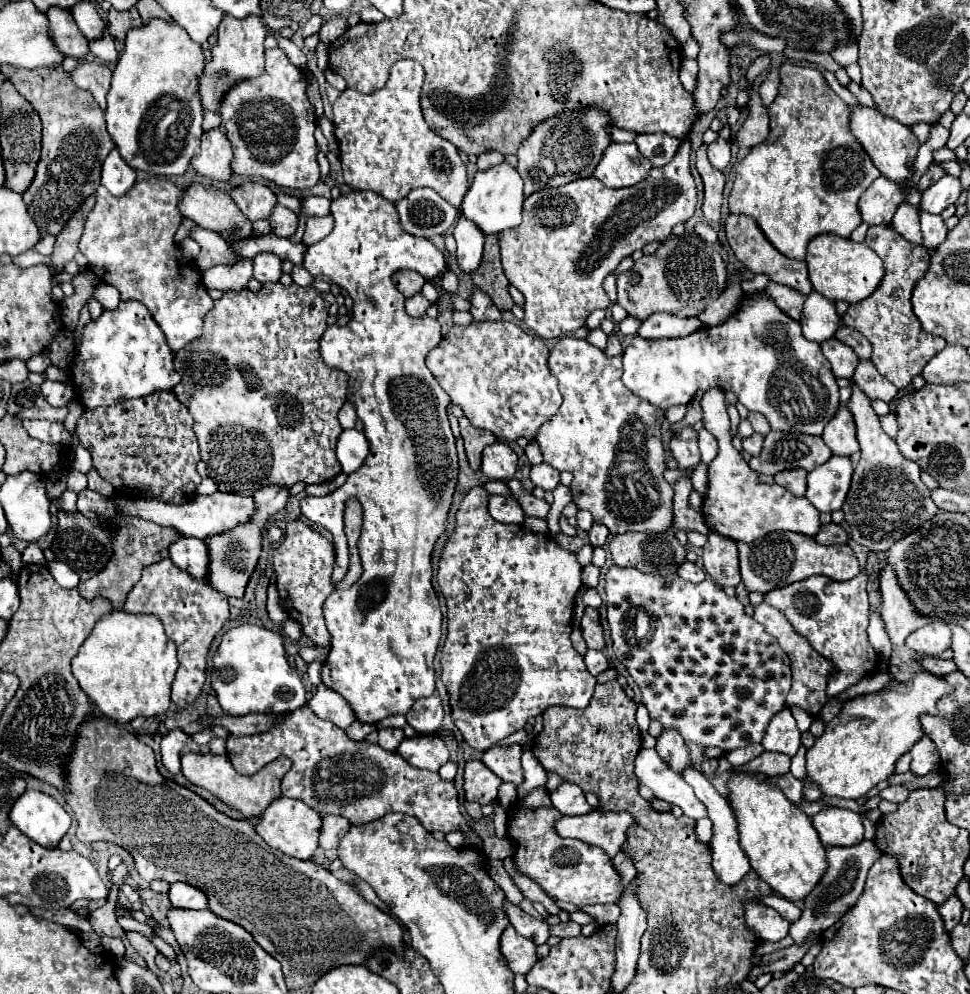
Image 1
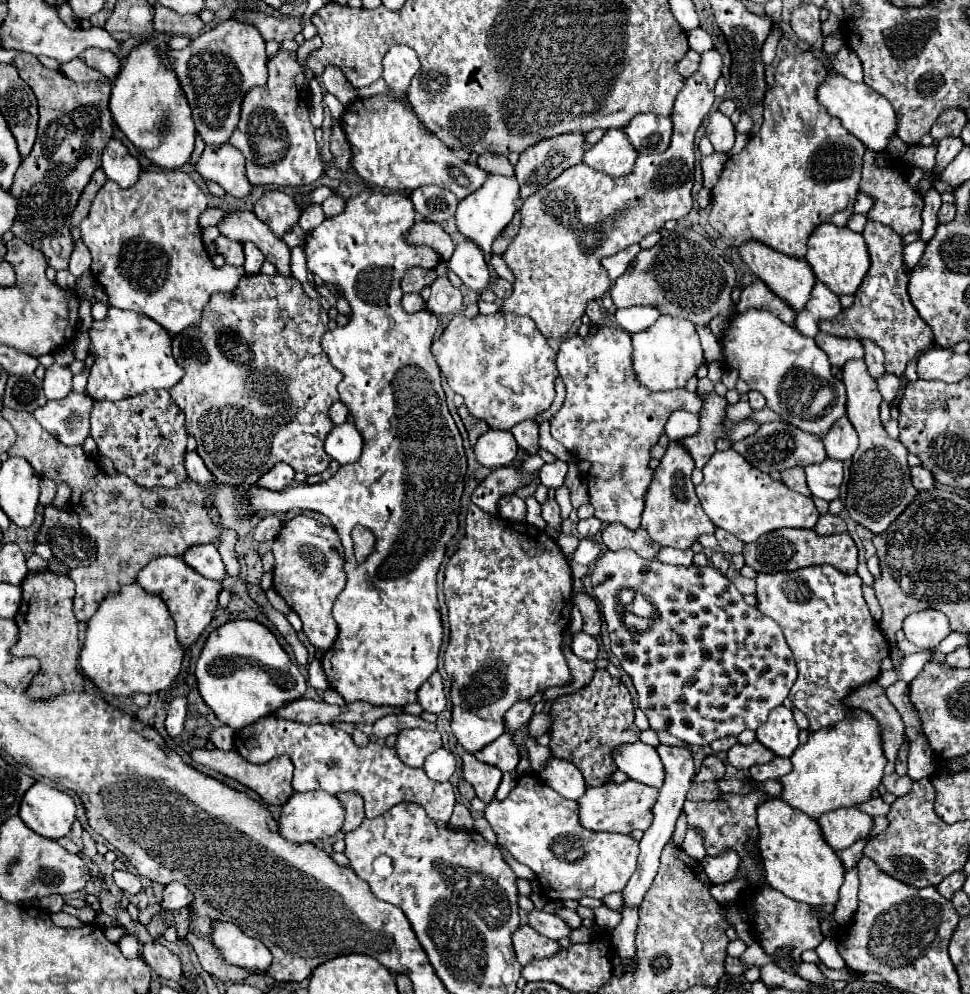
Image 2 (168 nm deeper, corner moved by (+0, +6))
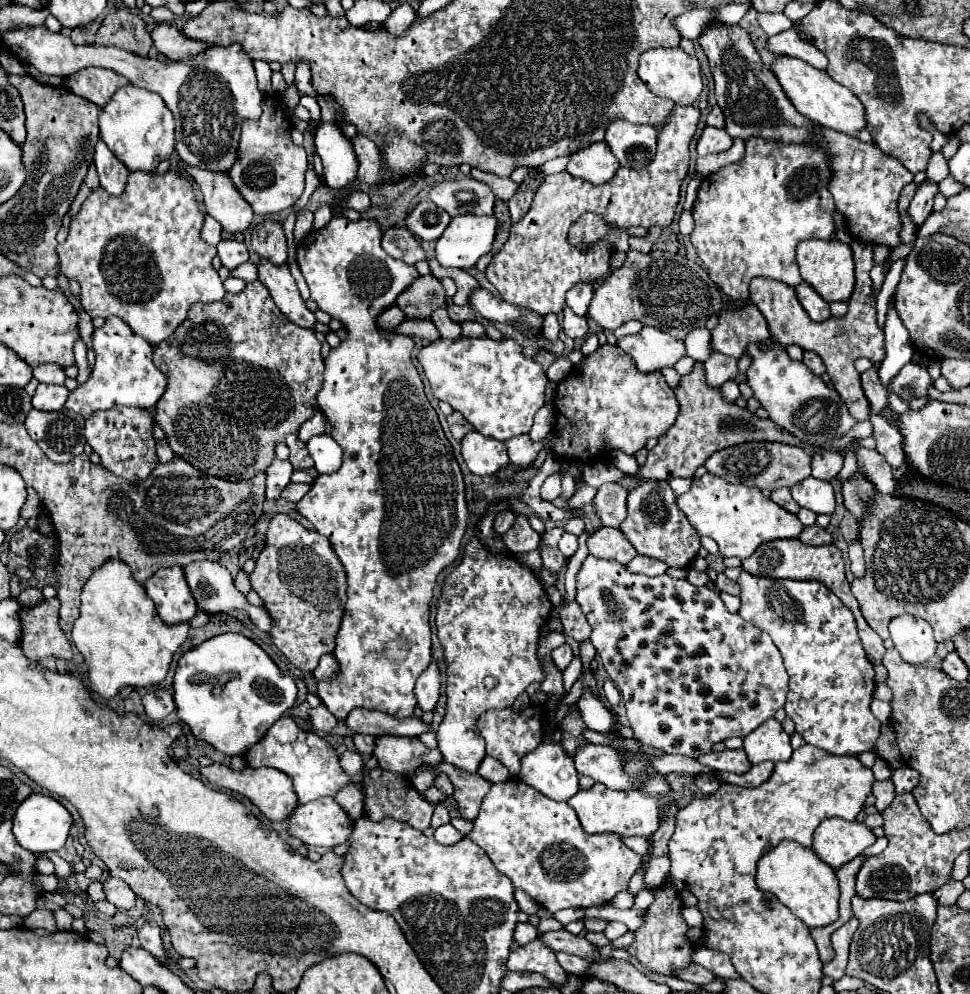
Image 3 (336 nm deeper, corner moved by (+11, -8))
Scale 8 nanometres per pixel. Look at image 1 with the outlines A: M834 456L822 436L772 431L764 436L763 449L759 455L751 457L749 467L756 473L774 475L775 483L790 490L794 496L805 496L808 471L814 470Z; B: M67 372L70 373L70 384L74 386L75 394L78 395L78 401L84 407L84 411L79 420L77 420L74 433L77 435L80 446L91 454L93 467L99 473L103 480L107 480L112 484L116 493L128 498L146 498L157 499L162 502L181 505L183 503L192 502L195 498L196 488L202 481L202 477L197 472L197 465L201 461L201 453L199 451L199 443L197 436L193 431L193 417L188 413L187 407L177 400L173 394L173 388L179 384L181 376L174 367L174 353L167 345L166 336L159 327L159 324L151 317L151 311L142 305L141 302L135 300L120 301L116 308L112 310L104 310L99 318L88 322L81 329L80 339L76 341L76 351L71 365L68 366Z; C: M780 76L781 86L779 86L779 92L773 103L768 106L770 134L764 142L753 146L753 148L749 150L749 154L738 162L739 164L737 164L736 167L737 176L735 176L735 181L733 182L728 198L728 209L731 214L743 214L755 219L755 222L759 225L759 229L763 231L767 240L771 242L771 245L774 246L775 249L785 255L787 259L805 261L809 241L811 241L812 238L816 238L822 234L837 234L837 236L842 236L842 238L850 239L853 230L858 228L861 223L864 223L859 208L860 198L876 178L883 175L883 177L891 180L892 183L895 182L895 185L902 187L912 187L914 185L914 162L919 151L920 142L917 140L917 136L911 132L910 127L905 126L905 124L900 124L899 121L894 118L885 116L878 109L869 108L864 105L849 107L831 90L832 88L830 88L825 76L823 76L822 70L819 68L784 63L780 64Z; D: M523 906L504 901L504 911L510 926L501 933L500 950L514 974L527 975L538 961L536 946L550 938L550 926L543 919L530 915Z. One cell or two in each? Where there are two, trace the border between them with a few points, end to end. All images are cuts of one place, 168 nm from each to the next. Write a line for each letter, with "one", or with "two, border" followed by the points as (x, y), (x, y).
A: two, border (807, 471), (803, 468), (783, 469), (774, 475)
B: two, border (171, 391), (160, 390), (148, 393), (145, 396), (117, 401), (111, 405), (84, 409)
C: two, border (850, 107), (850, 131), (881, 175)
D: two, border (510, 924), (516, 931), (529, 938), (536, 945)

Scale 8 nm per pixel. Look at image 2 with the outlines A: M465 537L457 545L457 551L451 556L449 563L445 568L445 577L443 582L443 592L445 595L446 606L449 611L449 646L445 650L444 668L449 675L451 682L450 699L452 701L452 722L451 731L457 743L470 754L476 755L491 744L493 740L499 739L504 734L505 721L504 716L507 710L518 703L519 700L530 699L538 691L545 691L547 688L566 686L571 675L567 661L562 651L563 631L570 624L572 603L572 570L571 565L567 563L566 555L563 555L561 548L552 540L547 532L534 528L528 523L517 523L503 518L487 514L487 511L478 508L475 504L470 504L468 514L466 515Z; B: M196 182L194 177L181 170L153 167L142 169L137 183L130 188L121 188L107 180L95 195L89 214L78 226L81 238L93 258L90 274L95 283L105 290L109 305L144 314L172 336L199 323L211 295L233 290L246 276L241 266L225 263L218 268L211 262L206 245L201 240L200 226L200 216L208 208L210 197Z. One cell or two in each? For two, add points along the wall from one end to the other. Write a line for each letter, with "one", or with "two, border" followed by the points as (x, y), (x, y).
A: one
B: one

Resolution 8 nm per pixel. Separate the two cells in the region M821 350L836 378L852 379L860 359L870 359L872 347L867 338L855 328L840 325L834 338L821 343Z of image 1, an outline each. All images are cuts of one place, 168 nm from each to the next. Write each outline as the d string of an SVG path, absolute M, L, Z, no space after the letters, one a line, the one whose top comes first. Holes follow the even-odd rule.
M840 325L840 328L835 332L834 338L851 347L859 359L871 358L872 347L869 340L855 328Z
M830 338L821 343L821 350L829 361L831 371L837 379L852 379L860 359L851 347L836 338Z

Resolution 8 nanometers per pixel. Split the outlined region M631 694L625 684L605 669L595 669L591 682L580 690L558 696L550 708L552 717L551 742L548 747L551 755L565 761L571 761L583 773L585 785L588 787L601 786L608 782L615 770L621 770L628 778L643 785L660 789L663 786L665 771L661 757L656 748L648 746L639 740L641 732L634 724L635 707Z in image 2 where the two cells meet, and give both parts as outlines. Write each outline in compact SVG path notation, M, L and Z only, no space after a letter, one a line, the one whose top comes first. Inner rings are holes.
M595 669L591 682L580 690L558 696L550 708L552 717L551 755L571 761L583 773L585 785L601 786L616 768L611 752L617 745L639 740L641 732L634 724L635 707L625 684L605 669Z
M641 740L617 745L611 752L613 762L628 778L643 785L660 789L665 771L656 748Z

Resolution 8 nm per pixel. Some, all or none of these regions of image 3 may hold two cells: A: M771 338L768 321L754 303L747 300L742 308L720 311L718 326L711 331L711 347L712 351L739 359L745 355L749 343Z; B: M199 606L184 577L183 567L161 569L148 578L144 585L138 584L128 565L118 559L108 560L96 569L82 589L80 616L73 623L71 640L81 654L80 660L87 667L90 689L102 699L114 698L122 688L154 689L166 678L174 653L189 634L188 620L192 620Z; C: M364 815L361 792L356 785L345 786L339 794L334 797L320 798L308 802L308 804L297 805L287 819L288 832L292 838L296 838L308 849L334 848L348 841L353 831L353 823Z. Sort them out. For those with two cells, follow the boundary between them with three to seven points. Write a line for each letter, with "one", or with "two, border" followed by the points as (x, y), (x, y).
A: one
B: two, border (143, 585), (145, 594), (153, 602), (156, 612), (165, 623), (186, 623)
C: two, border (334, 797), (333, 800), (352, 823)

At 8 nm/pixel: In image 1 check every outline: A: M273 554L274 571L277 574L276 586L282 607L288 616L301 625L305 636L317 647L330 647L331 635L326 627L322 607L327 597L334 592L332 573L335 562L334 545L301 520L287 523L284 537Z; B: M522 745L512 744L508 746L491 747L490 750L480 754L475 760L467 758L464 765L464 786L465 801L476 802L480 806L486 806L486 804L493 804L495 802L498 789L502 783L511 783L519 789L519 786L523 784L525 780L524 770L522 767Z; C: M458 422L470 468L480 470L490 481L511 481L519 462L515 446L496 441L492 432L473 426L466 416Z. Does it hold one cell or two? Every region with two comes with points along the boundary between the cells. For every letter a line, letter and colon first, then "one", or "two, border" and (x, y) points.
A: one
B: two, border (478, 758), (491, 770), (502, 782)
C: two, border (495, 441), (482, 450), (479, 461), (480, 469)

